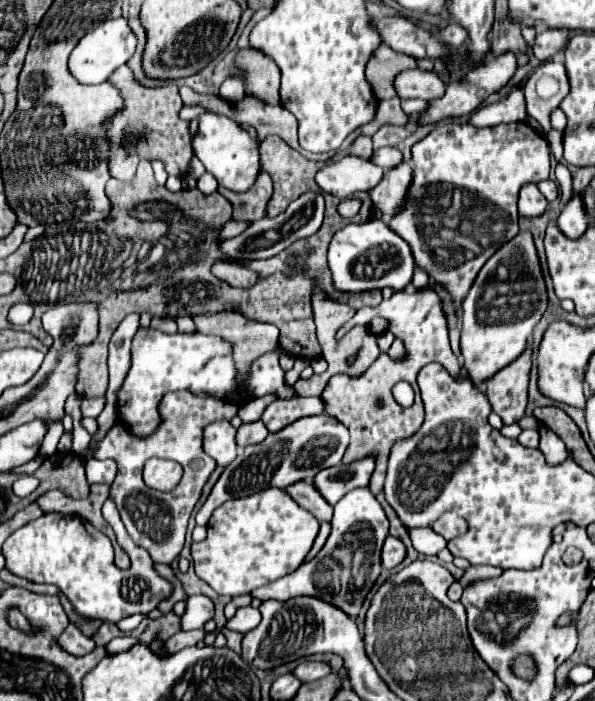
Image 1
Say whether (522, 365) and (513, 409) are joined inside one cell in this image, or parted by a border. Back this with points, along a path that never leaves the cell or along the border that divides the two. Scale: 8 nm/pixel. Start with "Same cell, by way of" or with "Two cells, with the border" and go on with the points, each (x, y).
Same cell, by way of (517, 387)

